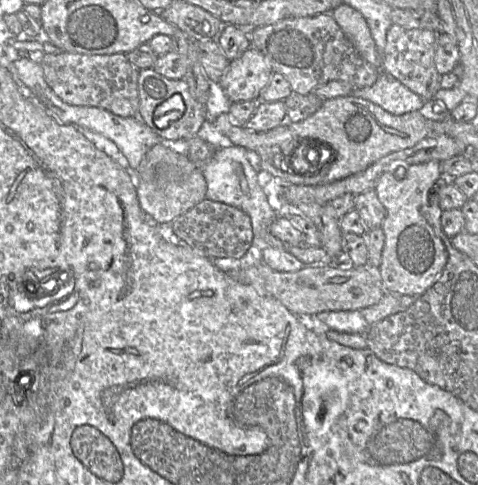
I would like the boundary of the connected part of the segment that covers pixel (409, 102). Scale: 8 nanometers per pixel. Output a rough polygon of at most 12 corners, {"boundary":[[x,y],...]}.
{"boundary":[[385,72],[351,96],[395,116],[426,109],[421,97]]}

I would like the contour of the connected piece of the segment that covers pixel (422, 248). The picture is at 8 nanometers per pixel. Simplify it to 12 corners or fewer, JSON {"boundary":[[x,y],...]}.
{"boundary":[[440,162],[384,172],[385,292],[420,296],[447,252],[421,213]]}

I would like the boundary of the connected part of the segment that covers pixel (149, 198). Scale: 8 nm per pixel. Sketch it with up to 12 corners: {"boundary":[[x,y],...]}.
{"boundary":[[157,144],[136,170],[142,210],[168,225],[206,198],[190,159]]}

